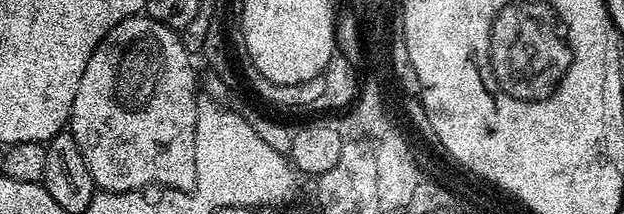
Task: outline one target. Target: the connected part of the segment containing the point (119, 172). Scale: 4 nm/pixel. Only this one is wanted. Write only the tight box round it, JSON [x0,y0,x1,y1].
[68,16,200,194]

